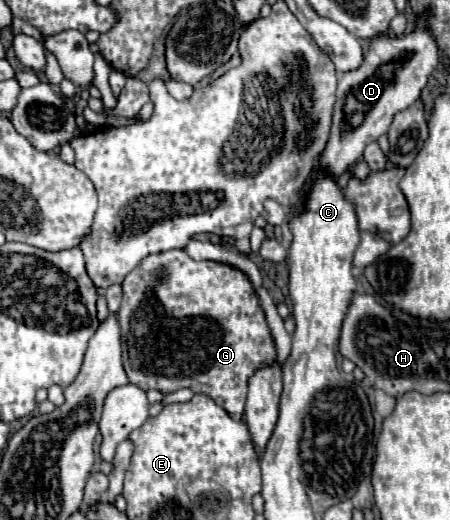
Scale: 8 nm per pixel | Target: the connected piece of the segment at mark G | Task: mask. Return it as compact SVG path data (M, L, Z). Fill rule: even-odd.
M172 249L172 251L148 255L136 269L132 269L128 273L128 277L122 283L122 289L124 289L124 299L122 299L122 305L120 305L120 311L118 313L120 313L120 327L122 327L122 353L126 351L126 355L128 355L128 363L124 363L124 369L128 373L130 383L140 385L140 389L144 389L144 391L158 389L164 395L166 393L172 393L172 391L178 391L182 387L188 387L194 393L202 393L202 395L212 397L222 409L228 411L228 415L232 419L240 421L242 415L244 415L244 403L246 403L246 391L248 391L248 377L252 377L252 373L258 367L270 365L276 359L276 347L274 347L274 341L272 341L272 335L270 335L270 327L266 323L264 311L260 307L258 295L256 295L250 279L240 269L230 267L226 263L218 263L218 261L194 261L184 249Z

